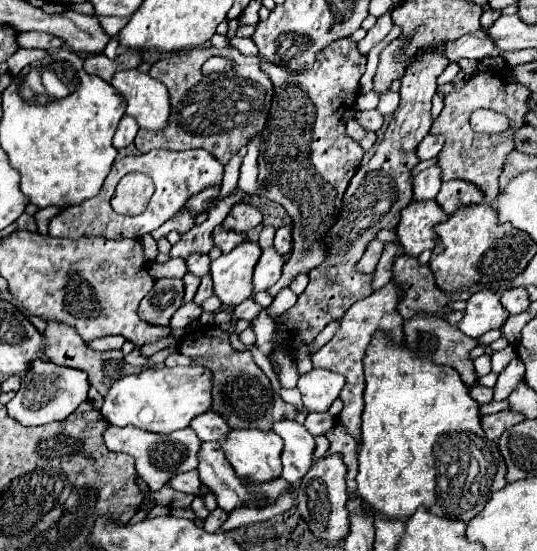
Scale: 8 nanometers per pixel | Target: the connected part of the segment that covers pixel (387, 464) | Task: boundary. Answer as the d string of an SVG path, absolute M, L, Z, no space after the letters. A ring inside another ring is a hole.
M377 330L373 334L373 340L365 352L363 364L365 364L365 410L361 416L361 442L363 442L363 446L359 452L359 474L357 474L357 488L359 488L359 494L363 496L363 500L367 500L385 518L397 518L397 520L411 518L419 506L425 506L429 512L443 516L443 518L453 518L453 520L463 520L463 522L469 522L471 518L475 518L485 508L491 494L501 490L507 484L505 482L505 462L503 462L503 456L501 456L497 444L493 440L487 440L487 436L481 428L479 404L469 396L469 388L461 380L459 372L451 366L435 364L429 358L419 358L405 342L395 344L381 330Z

